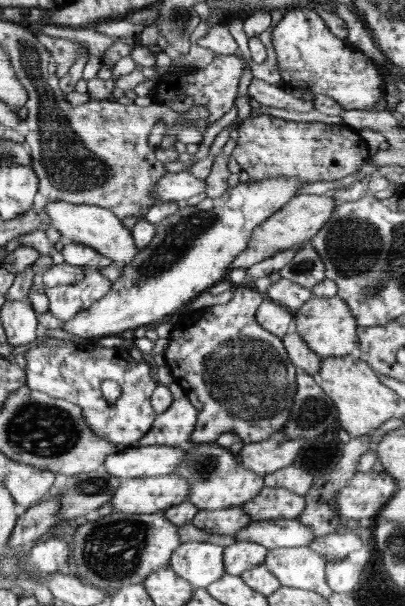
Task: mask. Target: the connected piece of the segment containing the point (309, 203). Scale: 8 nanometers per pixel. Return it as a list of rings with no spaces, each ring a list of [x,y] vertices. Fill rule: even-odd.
[[[298,194],[294,196],[284,207],[274,211],[266,221],[254,228],[248,247],[245,247],[244,251],[234,258],[228,273],[235,267],[246,269],[272,257],[275,253],[292,249],[301,243],[310,243],[320,228],[324,227],[324,224],[330,219],[337,204],[338,201],[326,194]]]

